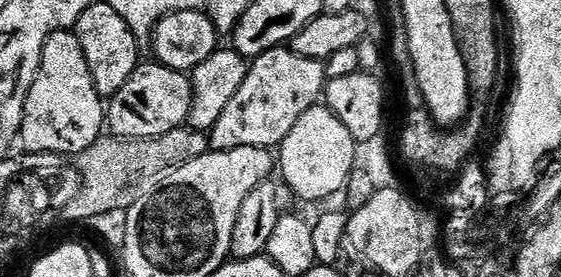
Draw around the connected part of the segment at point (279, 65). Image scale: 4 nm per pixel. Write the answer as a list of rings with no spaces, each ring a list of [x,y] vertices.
[[[291,48],[271,49],[251,58],[242,85],[234,91],[230,103],[226,103],[226,109],[210,130],[211,148],[217,153],[229,153],[238,147],[267,150],[278,147],[300,116],[321,100],[325,84],[325,62],[306,59]]]

